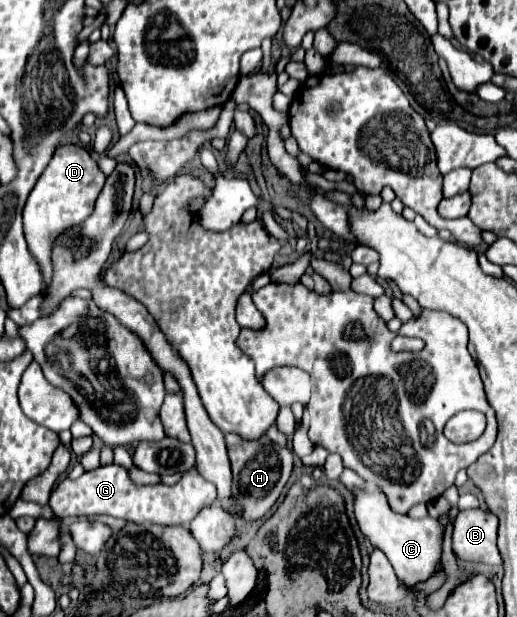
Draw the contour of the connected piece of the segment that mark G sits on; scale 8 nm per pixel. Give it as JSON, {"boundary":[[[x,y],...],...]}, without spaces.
{"boundary":[[[118,464],[100,466],[96,470],[84,472],[78,480],[62,480],[50,494],[50,506],[60,516],[96,516],[108,514],[128,522],[148,522],[164,526],[188,526],[190,520],[216,500],[216,486],[206,482],[196,470],[190,470],[174,486],[154,484],[154,486],[134,486],[128,480],[128,470]]]}

